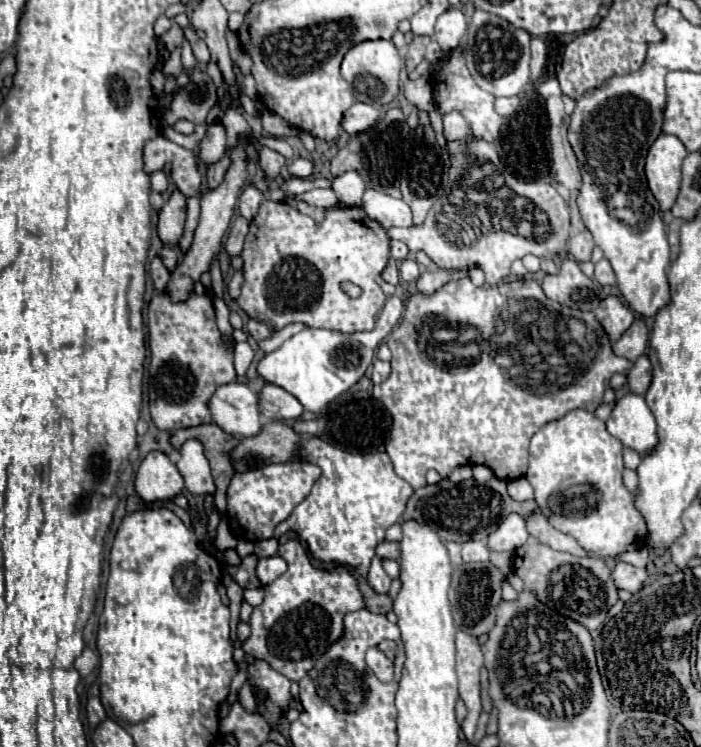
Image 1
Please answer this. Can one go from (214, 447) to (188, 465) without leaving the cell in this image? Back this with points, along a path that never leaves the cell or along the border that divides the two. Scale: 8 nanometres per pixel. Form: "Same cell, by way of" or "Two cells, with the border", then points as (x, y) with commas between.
Two cells, with the border (178, 450), (188, 440), (202, 442), (204, 454), (206, 454), (206, 458), (209, 460), (210, 470), (216, 485), (215, 494), (212, 496)

